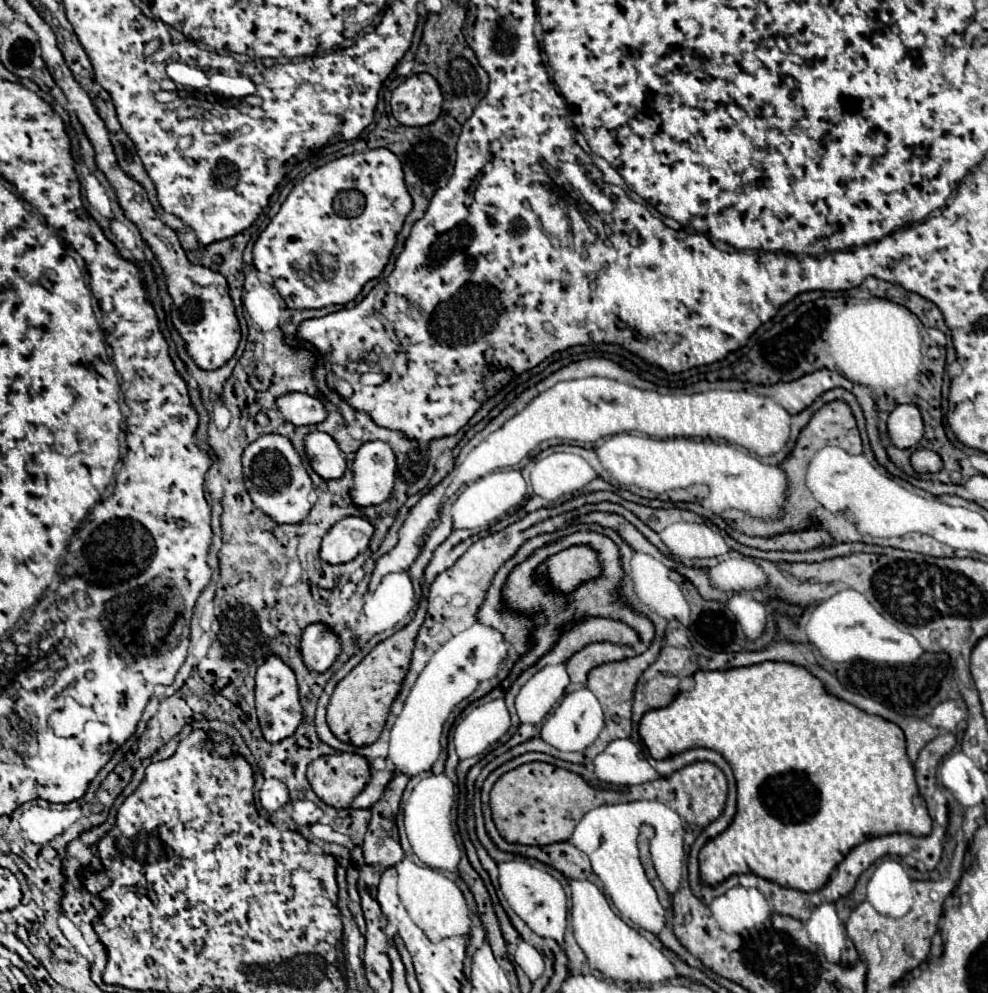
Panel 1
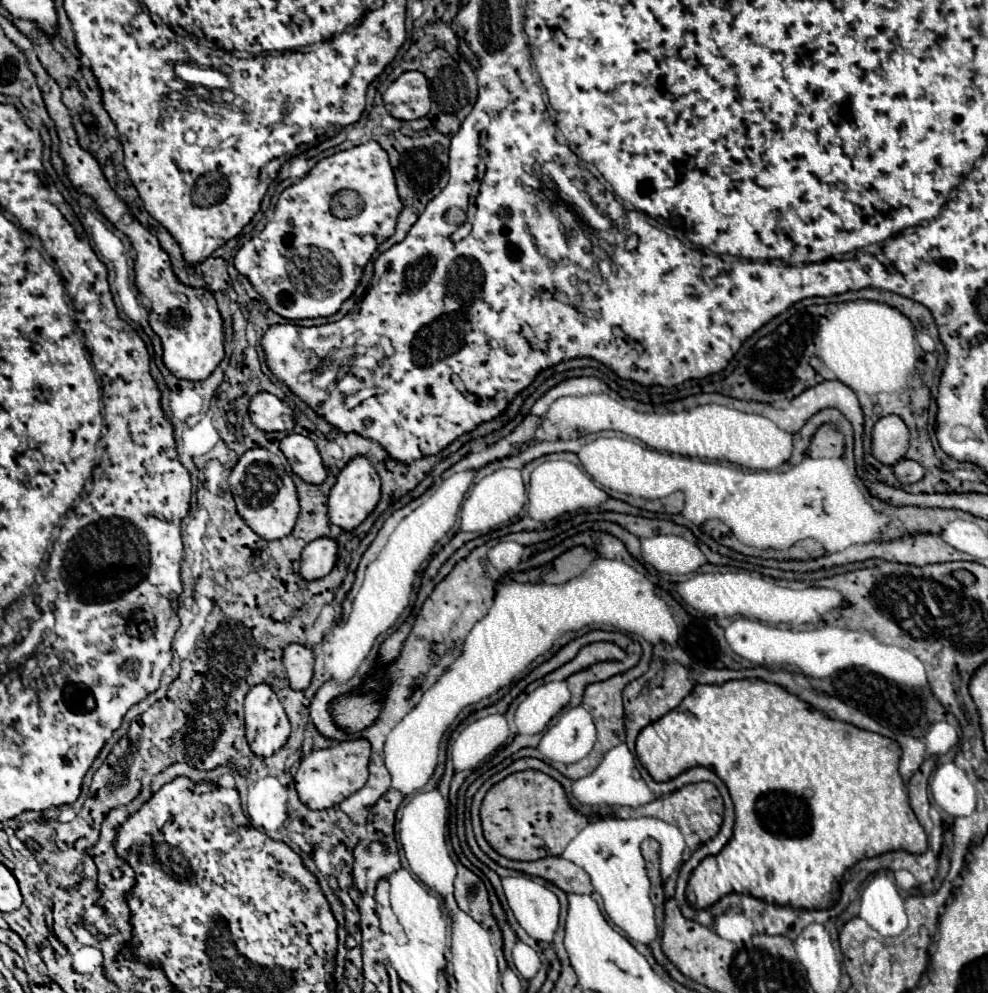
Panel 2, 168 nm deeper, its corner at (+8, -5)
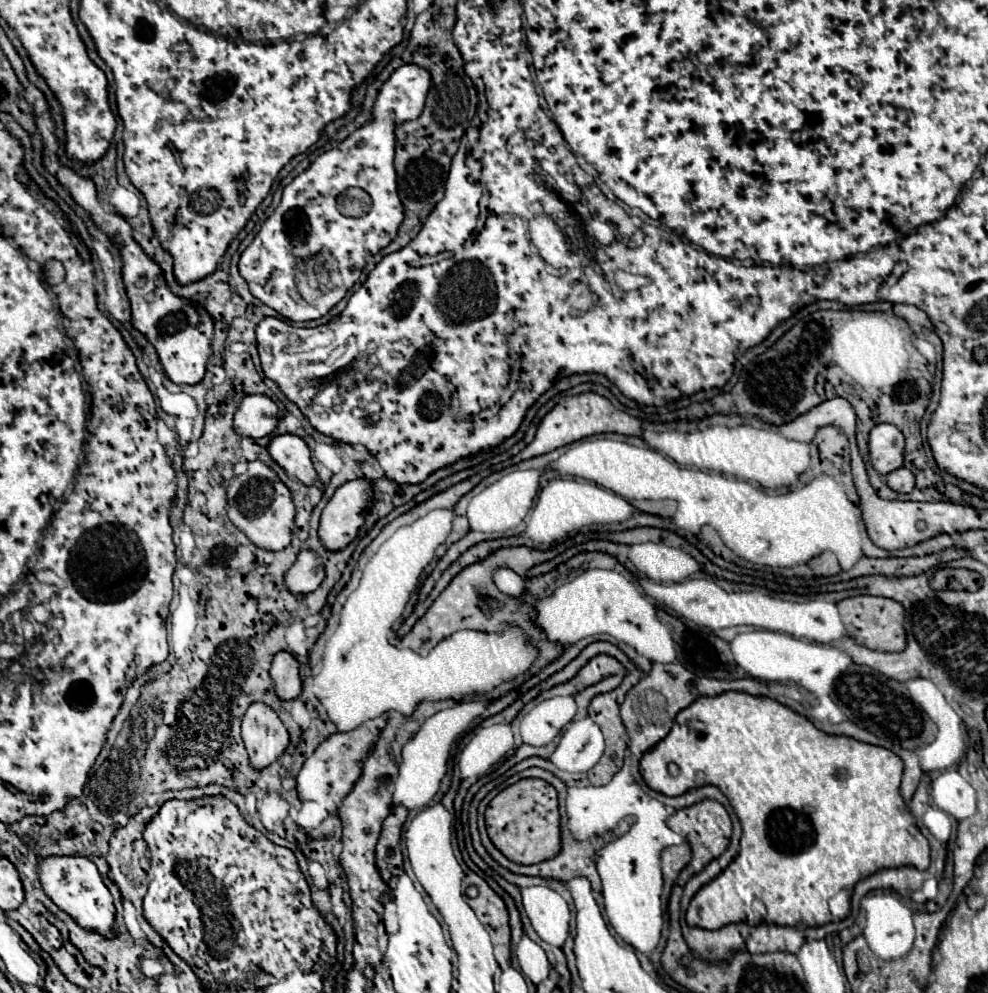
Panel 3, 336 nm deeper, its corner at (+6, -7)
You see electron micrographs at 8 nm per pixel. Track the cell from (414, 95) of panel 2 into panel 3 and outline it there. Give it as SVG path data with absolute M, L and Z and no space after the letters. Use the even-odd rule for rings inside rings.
M417 64L399 66L379 88L377 100L371 110L373 118L357 128L353 134L349 134L345 140L341 140L337 148L331 148L317 156L309 164L309 168L305 168L299 176L293 178L289 186L285 186L281 204L261 226L255 240L245 248L239 260L239 272L249 284L249 290L251 294L255 294L255 298L293 322L321 318L359 280L361 270L367 264L367 256L377 254L397 236L397 228L403 220L403 204L397 194L397 174L393 168L397 142L395 126L419 118L425 106L429 86L431 76L425 68ZM349 186L359 186L361 190L357 190L357 194L347 194Z

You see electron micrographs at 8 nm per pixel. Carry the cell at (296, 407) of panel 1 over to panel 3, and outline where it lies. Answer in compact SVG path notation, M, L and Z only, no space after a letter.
M263 394L245 396L233 416L235 432L245 438L263 438L275 430L277 422L277 406Z

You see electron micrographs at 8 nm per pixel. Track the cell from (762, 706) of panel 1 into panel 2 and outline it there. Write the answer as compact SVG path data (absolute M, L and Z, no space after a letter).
M757 678L757 680L729 680L723 684L697 684L691 690L691 694L685 696L677 708L673 708L671 712L667 712L665 716L651 722L649 726L645 726L639 732L635 750L637 750L639 762L647 768L647 772L655 780L671 780L673 776L677 776L677 772L683 772L685 768L693 768L693 764L701 764L701 766L713 768L713 772L717 772L717 776L727 784L729 794L733 798L737 822L735 822L731 840L723 846L723 850L719 854L703 858L701 864L693 870L689 884L687 884L687 890L695 894L693 908L697 908L697 910L715 904L721 896L725 896L729 892L743 892L743 894L761 898L765 902L793 906L793 908L827 908L833 884L839 882L841 876L845 874L845 870L851 868L857 860L863 860L865 856L879 856L881 852L889 852L889 850L907 850L907 852L919 854L919 852L925 852L929 846L927 834L909 806L905 782L897 770L897 764L901 758L899 744L877 732L861 730L849 722L833 720L833 718L825 716L823 712L819 712L817 708L813 708L811 704L805 704L801 698L797 698L789 690L785 690L773 682L765 682L765 680Z

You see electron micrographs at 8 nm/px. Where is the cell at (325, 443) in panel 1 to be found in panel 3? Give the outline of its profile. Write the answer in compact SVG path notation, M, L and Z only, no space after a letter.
M293 434L275 436L267 444L269 456L287 472L287 476L295 476L305 486L311 486L317 478L317 472L311 464L311 452L307 444Z

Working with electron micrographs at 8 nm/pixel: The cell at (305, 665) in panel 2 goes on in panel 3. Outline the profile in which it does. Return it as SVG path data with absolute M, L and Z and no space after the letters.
M279 652L271 664L271 680L275 682L275 694L283 700L293 700L301 694L299 662L289 652Z

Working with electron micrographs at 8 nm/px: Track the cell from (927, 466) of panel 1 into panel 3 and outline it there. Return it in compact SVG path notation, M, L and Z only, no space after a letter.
M897 468L897 470L893 470L891 474L887 474L885 480L887 480L887 486L893 488L895 492L907 494L907 492L911 492L911 490L915 488L915 476L913 476L911 470L907 470L907 468Z

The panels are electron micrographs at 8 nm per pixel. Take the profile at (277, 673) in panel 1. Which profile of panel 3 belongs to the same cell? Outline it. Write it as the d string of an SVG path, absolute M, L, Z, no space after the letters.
M263 702L247 708L241 722L241 736L249 754L249 764L263 770L273 764L289 744L289 734L279 716Z

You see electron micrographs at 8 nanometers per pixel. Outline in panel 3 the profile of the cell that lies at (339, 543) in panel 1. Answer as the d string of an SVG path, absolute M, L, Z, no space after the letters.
M301 550L295 564L285 574L285 586L295 596L303 596L317 590L323 578L325 578L325 570L323 566L317 564L315 554L311 550Z

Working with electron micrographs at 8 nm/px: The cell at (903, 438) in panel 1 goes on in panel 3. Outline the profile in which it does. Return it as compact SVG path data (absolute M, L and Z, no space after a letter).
M877 424L869 432L869 458L877 474L885 476L903 466L905 438L891 424Z

